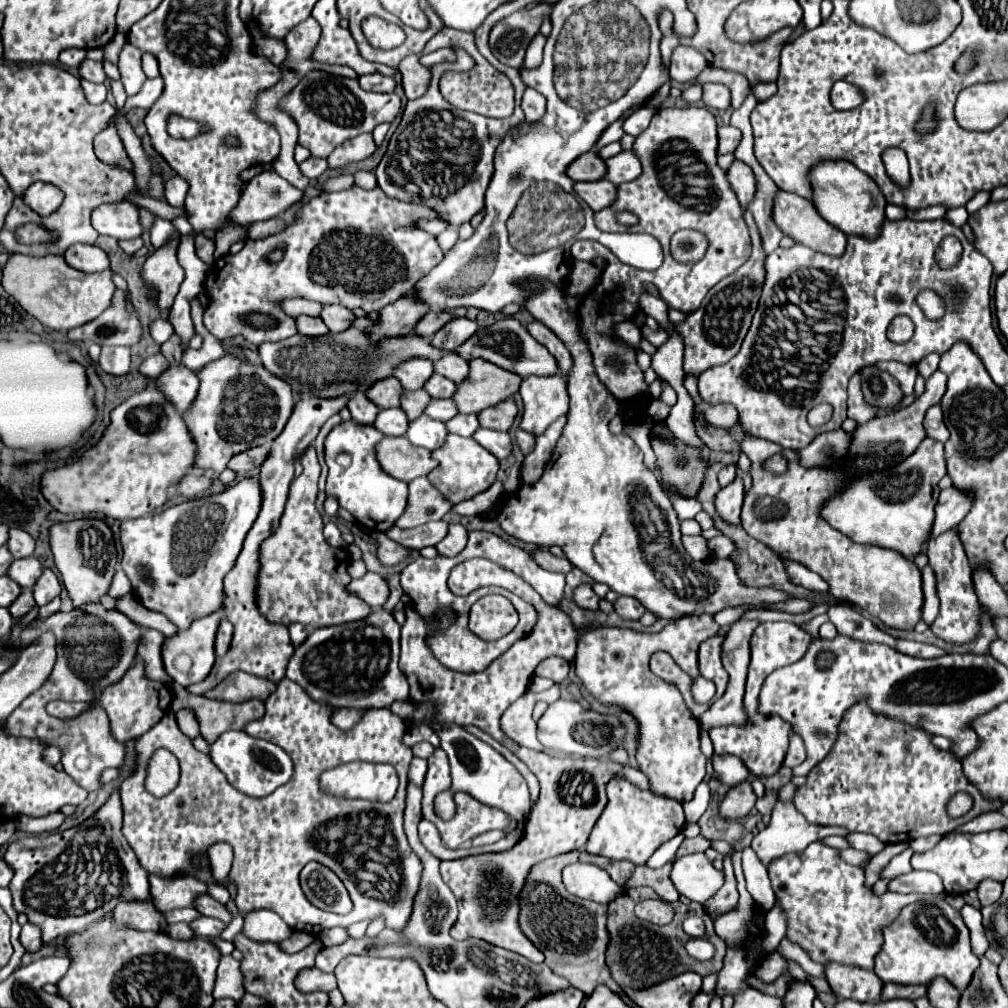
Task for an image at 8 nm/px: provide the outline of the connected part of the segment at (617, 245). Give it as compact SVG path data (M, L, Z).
M581 201L585 211L585 227L579 231L579 239L589 239L607 245L607 249L618 257L621 263L643 271L655 271L663 263L661 243L647 233L603 233L593 223L591 207Z

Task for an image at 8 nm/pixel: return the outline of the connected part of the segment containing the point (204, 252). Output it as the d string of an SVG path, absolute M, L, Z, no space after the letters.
M197 235L195 237L195 247L197 247L197 255L201 257L203 263L213 265L213 251L215 251L215 243L211 239L207 239L205 235Z

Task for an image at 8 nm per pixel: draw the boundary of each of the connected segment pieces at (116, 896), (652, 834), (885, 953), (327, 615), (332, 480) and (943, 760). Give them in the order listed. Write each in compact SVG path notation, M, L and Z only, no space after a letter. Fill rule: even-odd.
M115 791L85 823L49 837L29 835L7 847L3 859L15 873L9 883L13 907L17 913L25 913L31 925L41 929L43 943L85 931L91 923L113 913L113 907L121 901L151 901L147 871L139 865L123 837L121 823L121 799Z
M613 777L607 783L607 797L609 803L601 813L601 819L597 819L585 845L587 853L609 859L627 859L635 865L643 865L659 845L675 837L685 825L681 803L669 797L653 795L651 791L643 791L625 777Z
M925 899L907 905L895 923L883 929L883 935L885 943L875 957L875 973L885 983L929 985L935 977L945 977L963 991L979 967L979 959L971 951L967 925L943 899Z
M309 447L307 451L303 451L299 461L303 465L303 473L291 483L281 523L261 545L257 605L269 621L283 625L299 621L309 627L325 627L363 619L371 613L371 609L359 597L347 593L347 583L351 581L347 573L349 557L343 549L335 549L323 539L323 519L315 509L319 479L319 461L315 449Z
M343 421L341 425L337 425L325 441L325 463L329 467L329 475L327 475L327 495L333 495L339 499L339 505L343 509L347 509L361 525L365 525L371 531L387 531L389 527L395 525L395 521L403 515L405 507L407 507L407 485L403 481L393 479L391 475L387 475L381 465L377 463L375 457L375 445L383 439L385 435L381 431L377 431L371 425L357 425L355 421Z
M855 703L851 707L841 725L839 725L839 739L831 753L813 767L807 775L807 783L797 789L795 807L805 815L807 821L817 825L843 825L849 831L873 833L883 843L901 843L911 841L915 837L929 837L929 835L947 835L955 827L971 821L973 817L995 811L1001 807L1001 801L987 801L983 795L973 787L961 769L961 763L949 751L939 751L931 745L931 735L925 731L875 715L865 703ZM955 793L969 793L973 797L973 809L963 817L949 817L947 803Z

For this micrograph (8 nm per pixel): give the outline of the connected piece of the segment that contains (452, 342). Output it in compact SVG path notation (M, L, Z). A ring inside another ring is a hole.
M455 317L453 321L449 321L441 331L437 331L431 339L431 343L435 347L445 347L445 349L453 349L457 345L461 345L463 341L467 341L475 331L477 321L467 319L467 317Z

